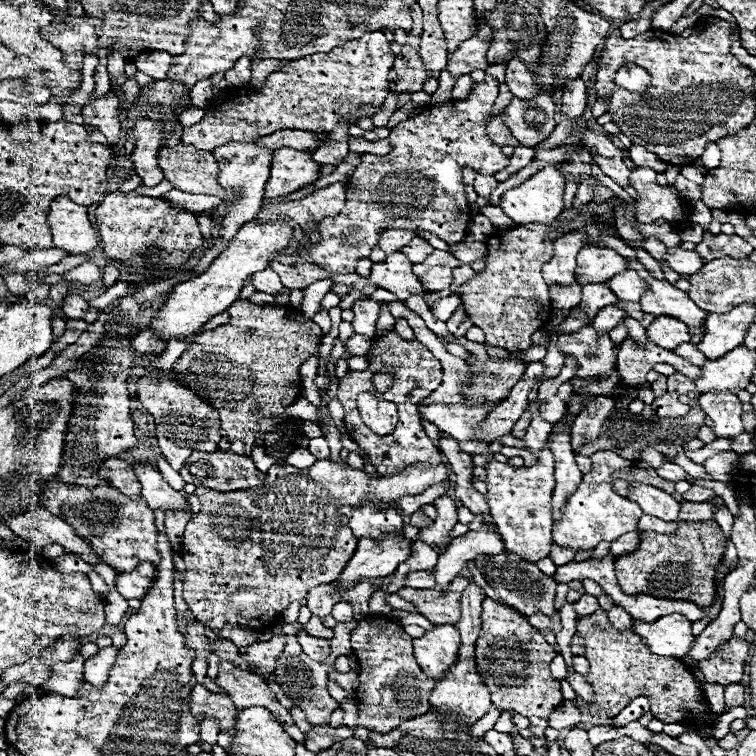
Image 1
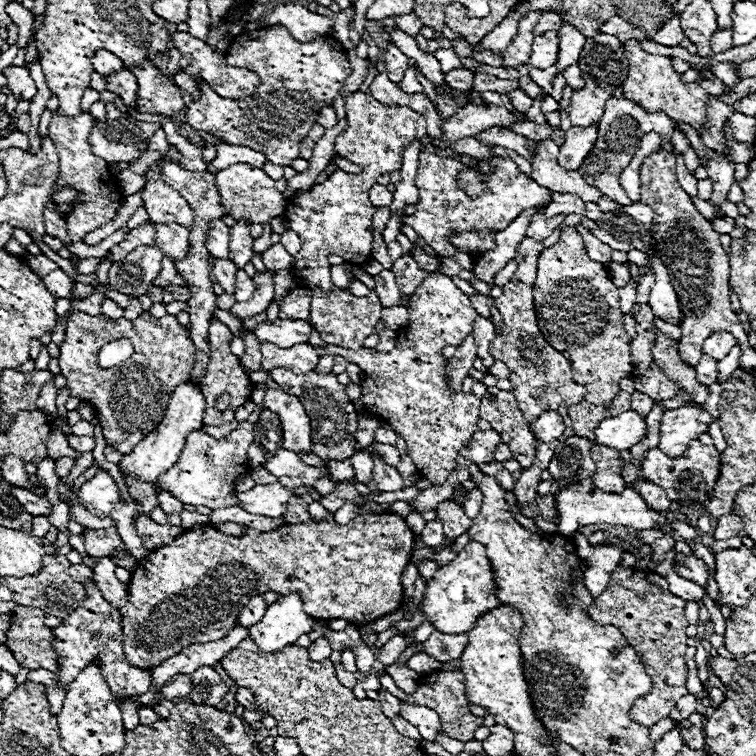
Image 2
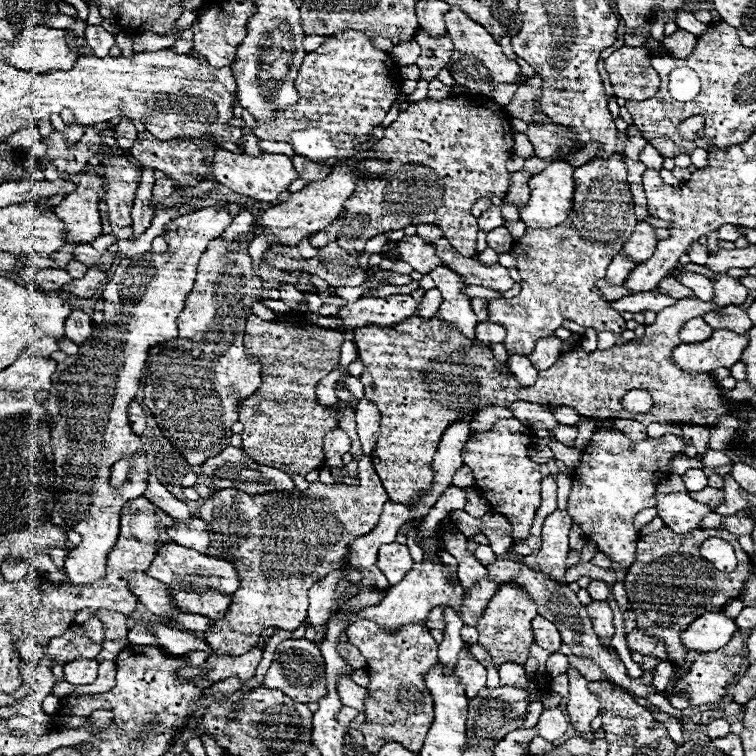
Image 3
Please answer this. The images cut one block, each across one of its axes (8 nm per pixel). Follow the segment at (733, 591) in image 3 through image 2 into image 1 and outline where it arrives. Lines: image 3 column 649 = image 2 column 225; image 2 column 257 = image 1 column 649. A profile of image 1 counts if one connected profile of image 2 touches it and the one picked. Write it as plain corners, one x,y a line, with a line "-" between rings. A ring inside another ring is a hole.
684,522
676,534
642,532
636,552
618,556
614,562
616,578
626,594
648,594
654,598
688,600
700,608
710,608
716,594
714,572
726,552
726,538
720,526
708,522

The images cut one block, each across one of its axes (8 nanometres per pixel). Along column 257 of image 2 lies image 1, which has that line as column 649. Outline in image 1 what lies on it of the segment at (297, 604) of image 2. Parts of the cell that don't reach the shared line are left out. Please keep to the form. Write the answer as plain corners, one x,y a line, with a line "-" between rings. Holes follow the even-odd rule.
668,614
656,622
634,622
634,634
642,636
654,654
682,658
694,642
692,622
682,614

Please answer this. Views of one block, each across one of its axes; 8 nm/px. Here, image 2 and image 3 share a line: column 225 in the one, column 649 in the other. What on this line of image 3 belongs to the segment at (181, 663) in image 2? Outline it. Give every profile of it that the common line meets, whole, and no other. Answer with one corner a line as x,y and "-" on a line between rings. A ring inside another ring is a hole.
632,630
626,636
626,640
628,640
628,648
632,652
640,652
642,656
656,656
660,660
668,660
664,644
660,640
656,640
656,638
650,638
650,636
646,636
646,634
638,632
638,630

